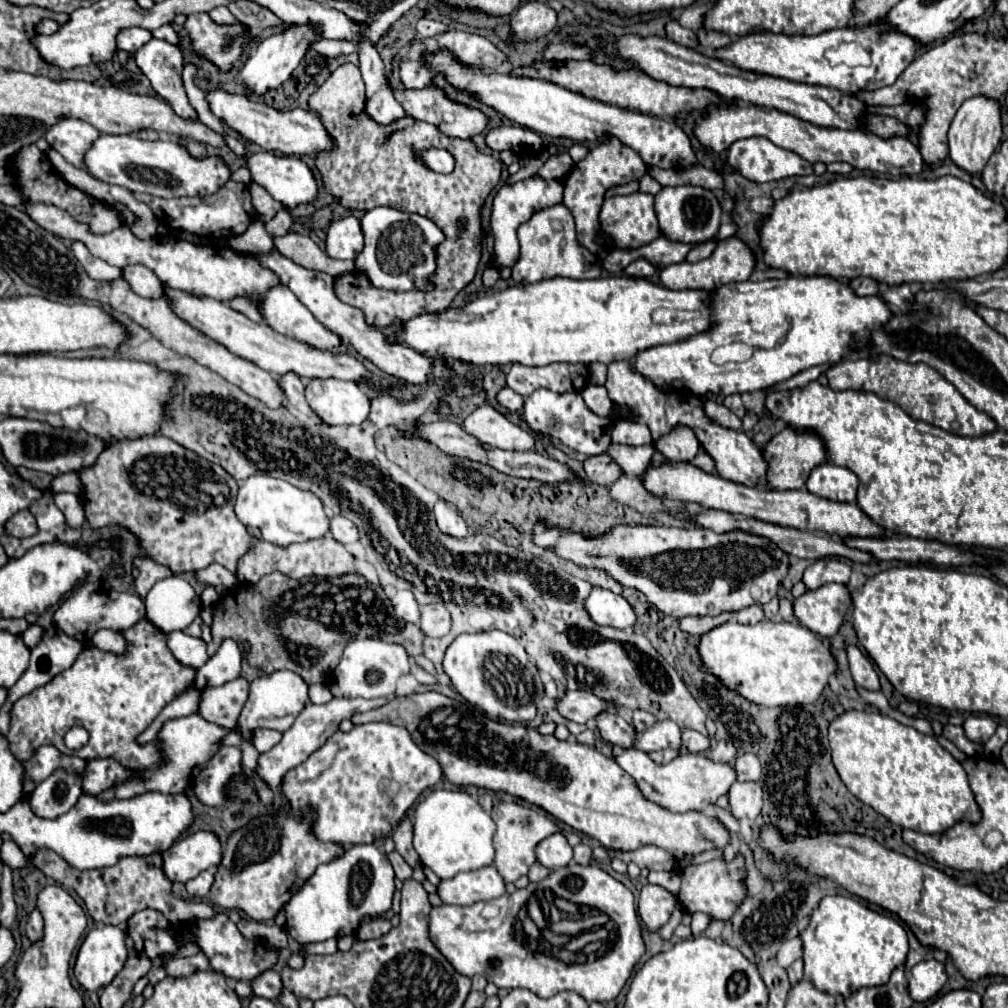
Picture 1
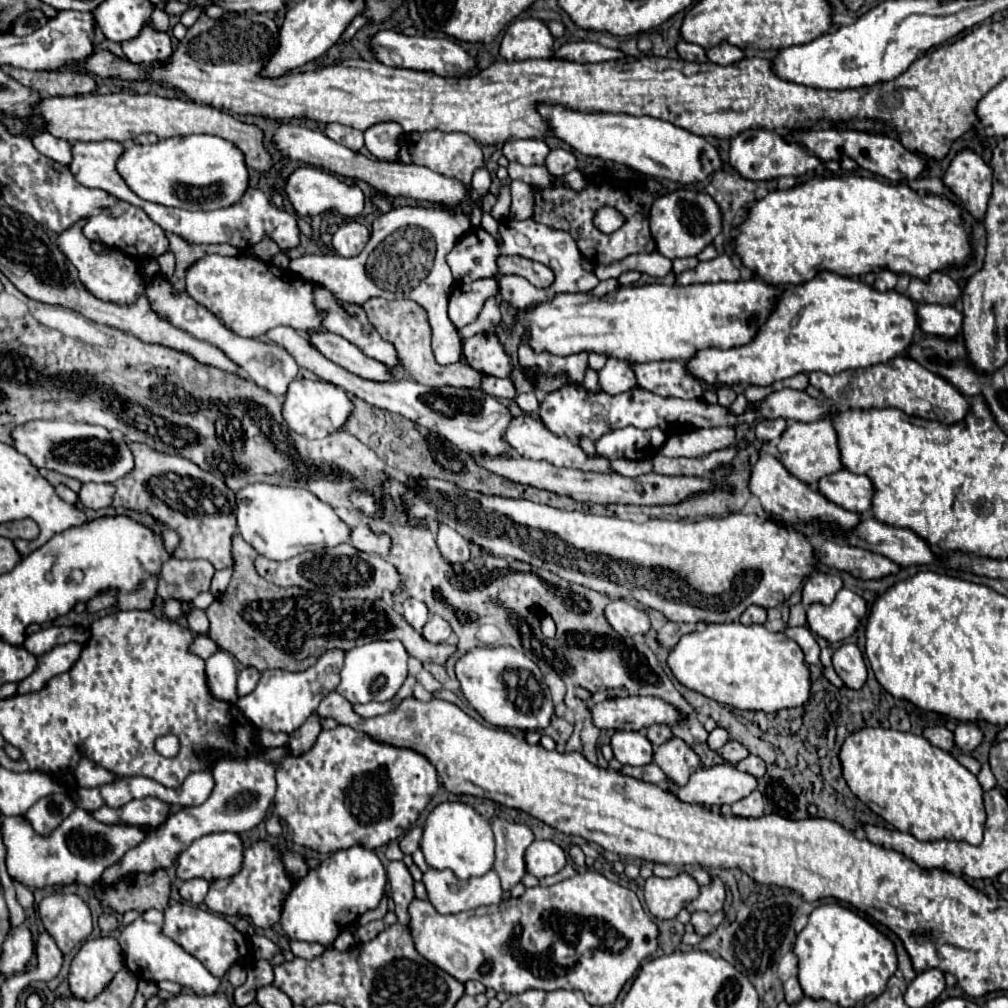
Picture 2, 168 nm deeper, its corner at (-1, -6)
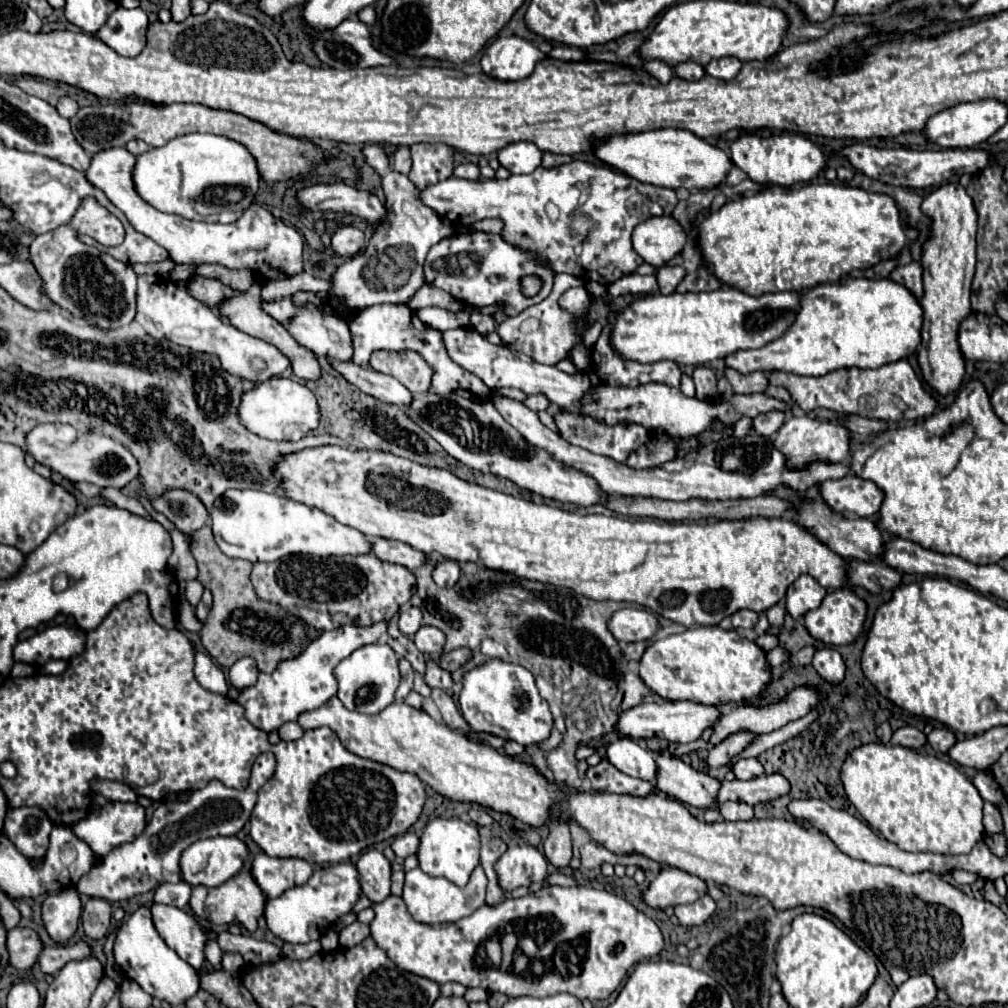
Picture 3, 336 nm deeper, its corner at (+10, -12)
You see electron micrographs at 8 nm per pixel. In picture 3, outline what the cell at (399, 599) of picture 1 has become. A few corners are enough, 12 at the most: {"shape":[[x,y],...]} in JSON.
{"shape":[[415,606],[399,612],[399,630],[413,636],[421,626],[421,612]]}

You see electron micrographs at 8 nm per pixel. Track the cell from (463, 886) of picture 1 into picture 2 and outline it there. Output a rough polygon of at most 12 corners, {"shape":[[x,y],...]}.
{"shape":[[428,868],[422,882],[440,914],[500,904],[494,870],[460,880]]}

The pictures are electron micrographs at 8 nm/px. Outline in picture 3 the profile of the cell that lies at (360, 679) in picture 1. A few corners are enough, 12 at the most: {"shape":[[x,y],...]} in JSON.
{"shape":[[367,644],[333,670],[347,710],[377,714],[399,686],[397,656]]}

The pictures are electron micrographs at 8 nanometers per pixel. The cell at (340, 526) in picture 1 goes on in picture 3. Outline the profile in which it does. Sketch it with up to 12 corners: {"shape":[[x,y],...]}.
{"shape":[[375,538],[371,554],[379,560],[417,568],[425,554],[397,540]]}

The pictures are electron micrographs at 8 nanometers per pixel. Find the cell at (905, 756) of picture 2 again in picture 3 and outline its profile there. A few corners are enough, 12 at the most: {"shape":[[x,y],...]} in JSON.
{"shape":[[881,742],[843,760],[869,826],[905,852],[969,854],[983,798],[959,768]]}

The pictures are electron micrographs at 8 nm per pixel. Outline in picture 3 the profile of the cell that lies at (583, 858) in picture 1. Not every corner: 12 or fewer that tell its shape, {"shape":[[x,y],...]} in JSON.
{"shape":[[553,820],[545,856],[567,868],[573,856],[567,822]]}

